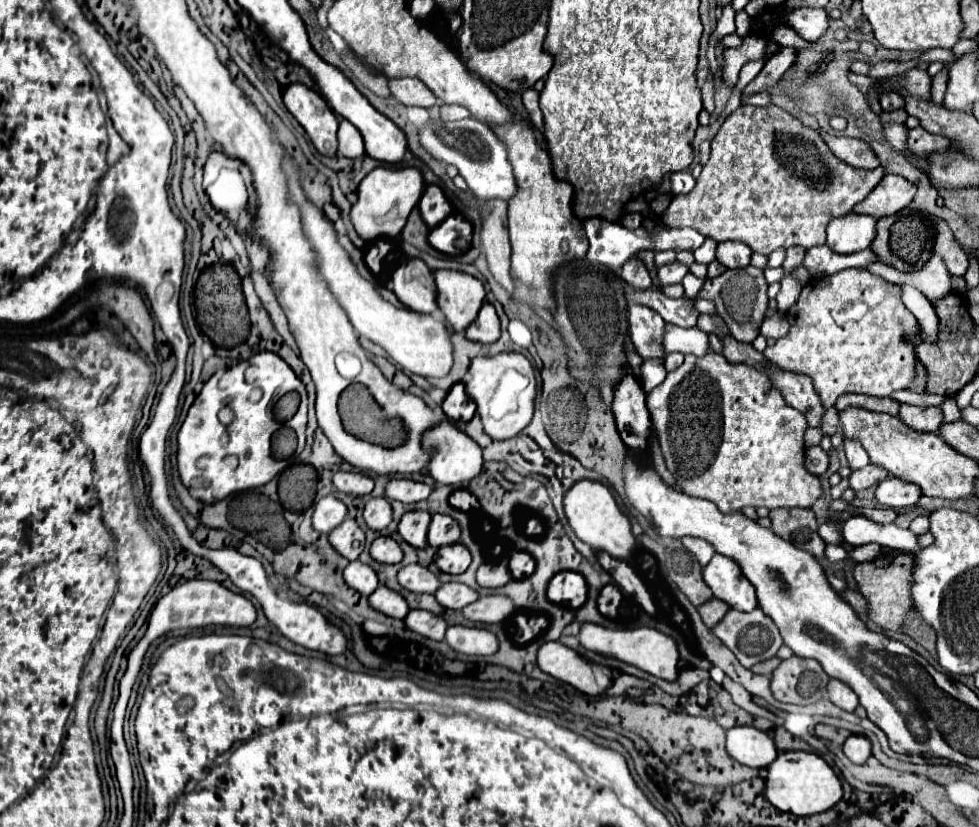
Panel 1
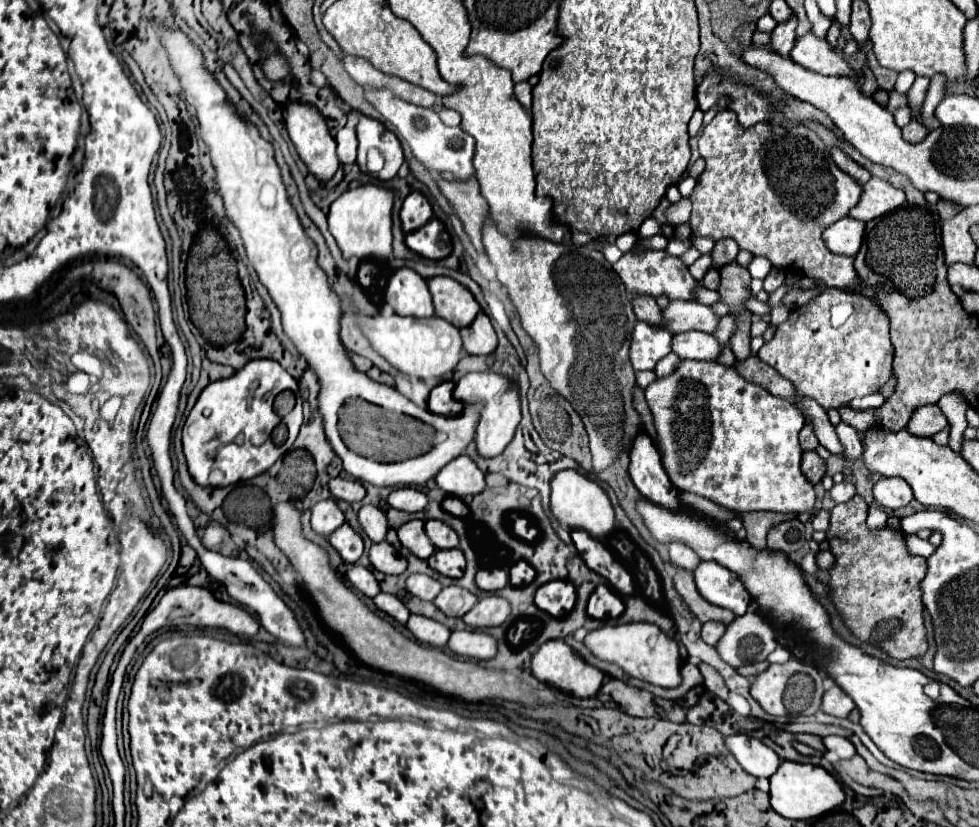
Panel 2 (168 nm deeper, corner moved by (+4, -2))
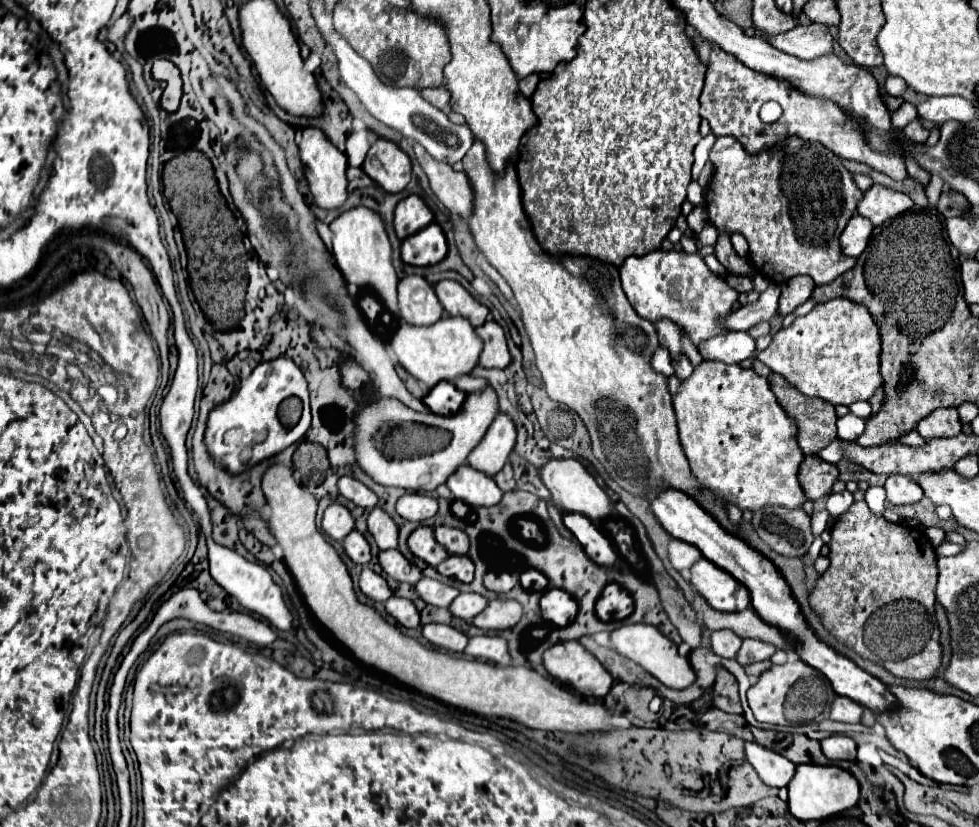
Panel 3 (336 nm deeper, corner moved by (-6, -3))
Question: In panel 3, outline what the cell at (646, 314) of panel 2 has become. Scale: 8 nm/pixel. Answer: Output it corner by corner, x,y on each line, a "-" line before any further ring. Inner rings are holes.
661,320
655,324
657,334
659,334
659,342
663,348
669,350
671,360
677,360
677,356
683,356
683,348
681,348
681,332
677,326
673,326
671,320

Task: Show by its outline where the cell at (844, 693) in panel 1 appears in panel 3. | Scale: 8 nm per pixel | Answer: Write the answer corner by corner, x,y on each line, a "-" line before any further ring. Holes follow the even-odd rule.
837,696
831,704
831,720
857,724
861,722
861,714
863,714
863,706
845,696

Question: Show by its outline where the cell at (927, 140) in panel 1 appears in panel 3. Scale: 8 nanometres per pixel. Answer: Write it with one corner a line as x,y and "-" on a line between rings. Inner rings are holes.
919,120
909,122
909,124
903,128
903,132
905,132
905,136
907,136
909,140
913,140
913,142
917,142
917,144
923,144
923,142
927,140
927,136
929,136
929,130
925,130

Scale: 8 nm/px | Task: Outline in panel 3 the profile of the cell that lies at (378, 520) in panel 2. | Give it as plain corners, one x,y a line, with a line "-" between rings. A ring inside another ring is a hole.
373,508
367,518
369,532
373,534
379,550
393,550
397,548
397,526
387,512
381,508

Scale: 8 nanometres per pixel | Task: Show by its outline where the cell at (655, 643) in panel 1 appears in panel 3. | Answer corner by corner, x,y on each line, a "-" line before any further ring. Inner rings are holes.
651,624
621,626
621,628
611,632
611,644
613,644
613,648
619,654
623,654
623,656
631,658
633,662
637,662
639,666
643,666
649,674
653,674
667,688
683,690
683,688
687,688
687,686
691,686
695,682
695,672
693,672
689,660
679,656
677,646
667,636
663,636
655,626
651,626

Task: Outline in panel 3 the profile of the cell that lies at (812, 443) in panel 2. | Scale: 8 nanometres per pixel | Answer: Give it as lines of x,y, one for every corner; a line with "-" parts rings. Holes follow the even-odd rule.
771,374
769,384
771,384
773,394
777,396
779,406
785,410
785,414
789,418
795,420
795,424
797,424
797,444
801,446
801,452
805,456
817,454
821,448
825,448
827,444
831,444
837,438
837,426
835,426
837,416
835,416
833,404
829,404
829,402
825,402
821,398
807,398
807,396
803,396
793,386
789,386
779,374

